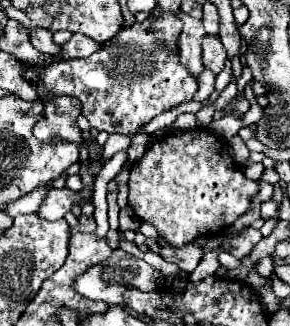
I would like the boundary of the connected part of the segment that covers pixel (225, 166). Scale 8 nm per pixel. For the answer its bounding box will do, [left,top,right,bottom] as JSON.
[129,128,259,246]

